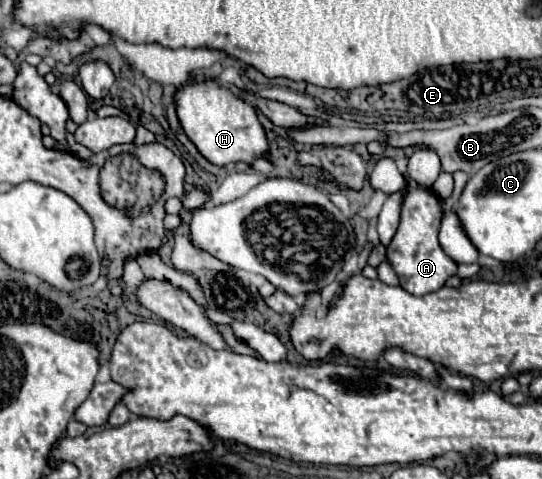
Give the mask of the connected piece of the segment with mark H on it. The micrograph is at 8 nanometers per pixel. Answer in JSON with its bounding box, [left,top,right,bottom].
[175,79,269,167]

